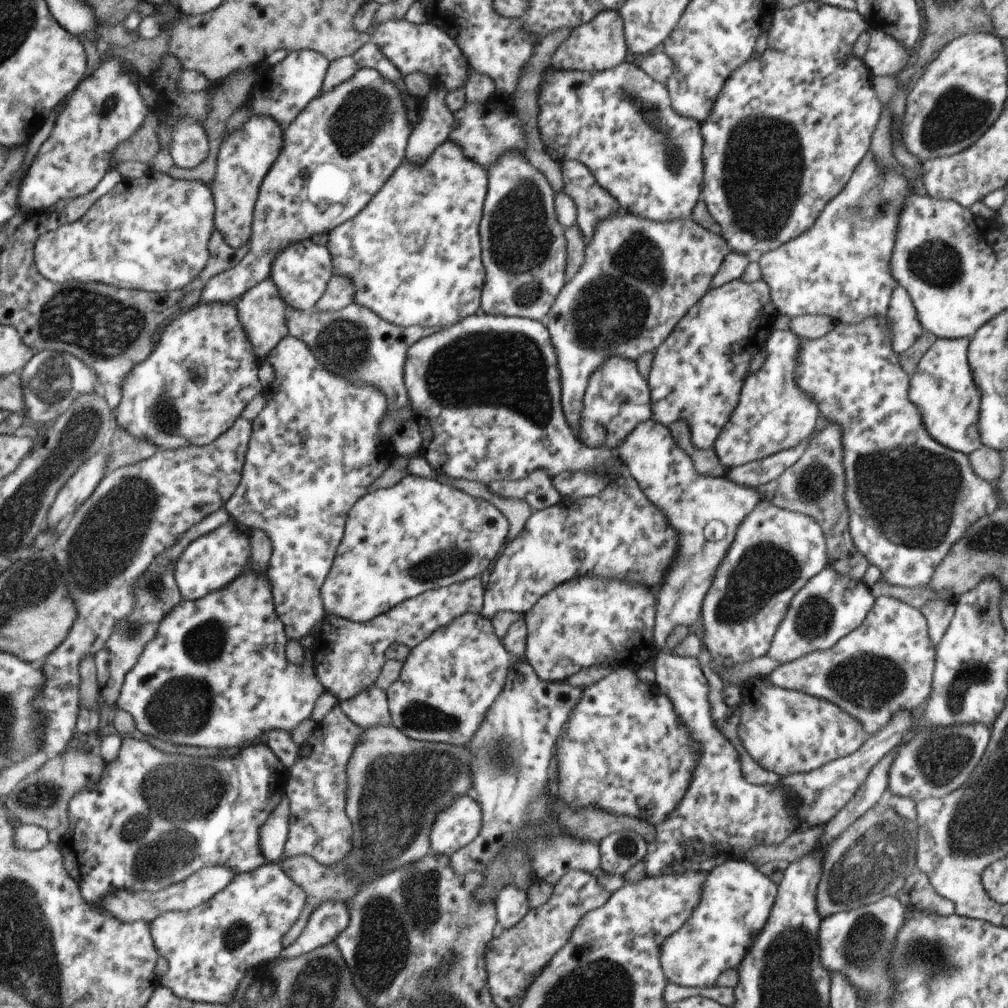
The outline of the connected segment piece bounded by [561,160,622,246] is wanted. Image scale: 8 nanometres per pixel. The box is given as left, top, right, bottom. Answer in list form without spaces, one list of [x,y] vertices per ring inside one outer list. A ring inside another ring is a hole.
[[[563,161],[561,163],[563,174],[563,190],[577,206],[577,226],[583,234],[585,246],[592,240],[594,231],[601,221],[617,215],[621,212],[617,200],[596,182],[590,169],[578,161]]]

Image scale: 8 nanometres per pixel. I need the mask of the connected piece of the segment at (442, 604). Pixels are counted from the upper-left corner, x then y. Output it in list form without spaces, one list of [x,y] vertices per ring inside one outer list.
[[[474,577],[447,587],[440,587],[431,591],[420,593],[418,596],[409,598],[390,610],[379,614],[365,623],[355,623],[334,615],[326,615],[321,622],[321,627],[314,635],[313,668],[318,680],[323,684],[326,691],[335,694],[338,702],[352,698],[365,688],[375,684],[380,676],[380,671],[386,662],[385,652],[392,644],[398,643],[414,648],[425,638],[428,638],[436,629],[445,627],[454,619],[464,613],[481,613],[483,607],[483,596],[485,589],[482,588],[481,577]]]

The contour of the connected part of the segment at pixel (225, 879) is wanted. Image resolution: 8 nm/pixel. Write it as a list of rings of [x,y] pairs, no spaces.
[[[211,866],[201,868],[194,875],[190,875],[180,883],[174,883],[168,888],[151,893],[150,891],[128,891],[126,889],[115,890],[115,893],[107,896],[100,904],[108,912],[112,912],[123,922],[145,922],[150,926],[155,918],[168,911],[187,911],[204,904],[220,890],[225,889],[228,883],[234,881],[236,872],[227,866]]]

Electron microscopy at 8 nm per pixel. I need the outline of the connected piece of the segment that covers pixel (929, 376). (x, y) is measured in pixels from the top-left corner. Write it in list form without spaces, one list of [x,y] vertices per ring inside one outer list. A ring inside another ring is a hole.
[[[968,337],[937,338],[909,380],[909,399],[918,407],[930,436],[942,446],[965,455],[984,445],[979,431],[981,394],[967,357],[970,341]]]

